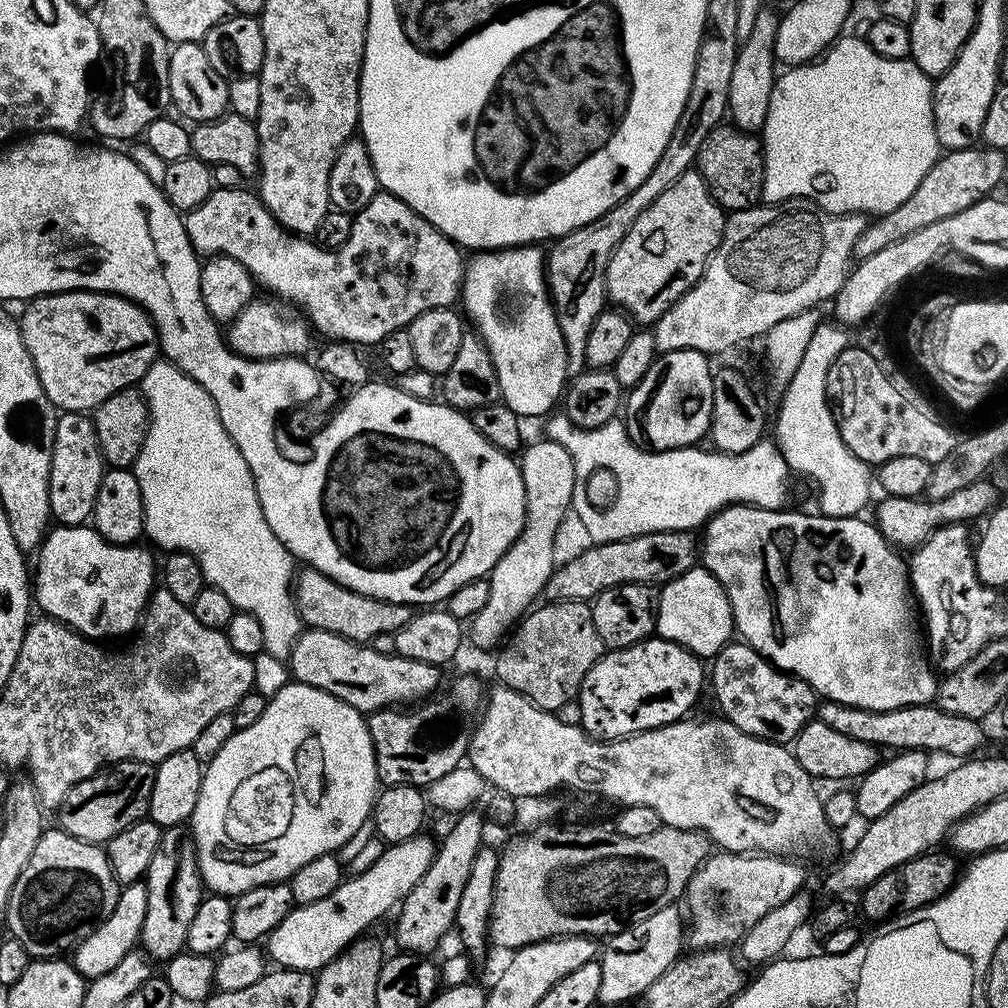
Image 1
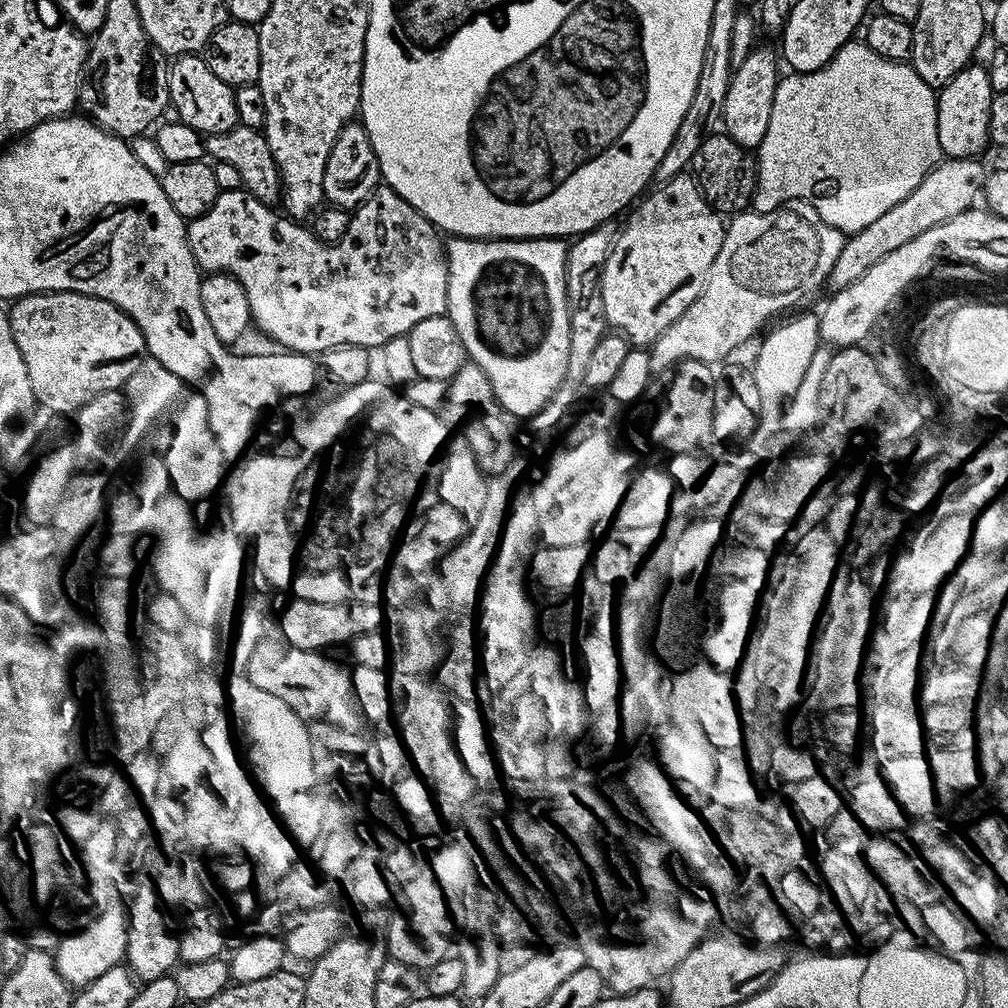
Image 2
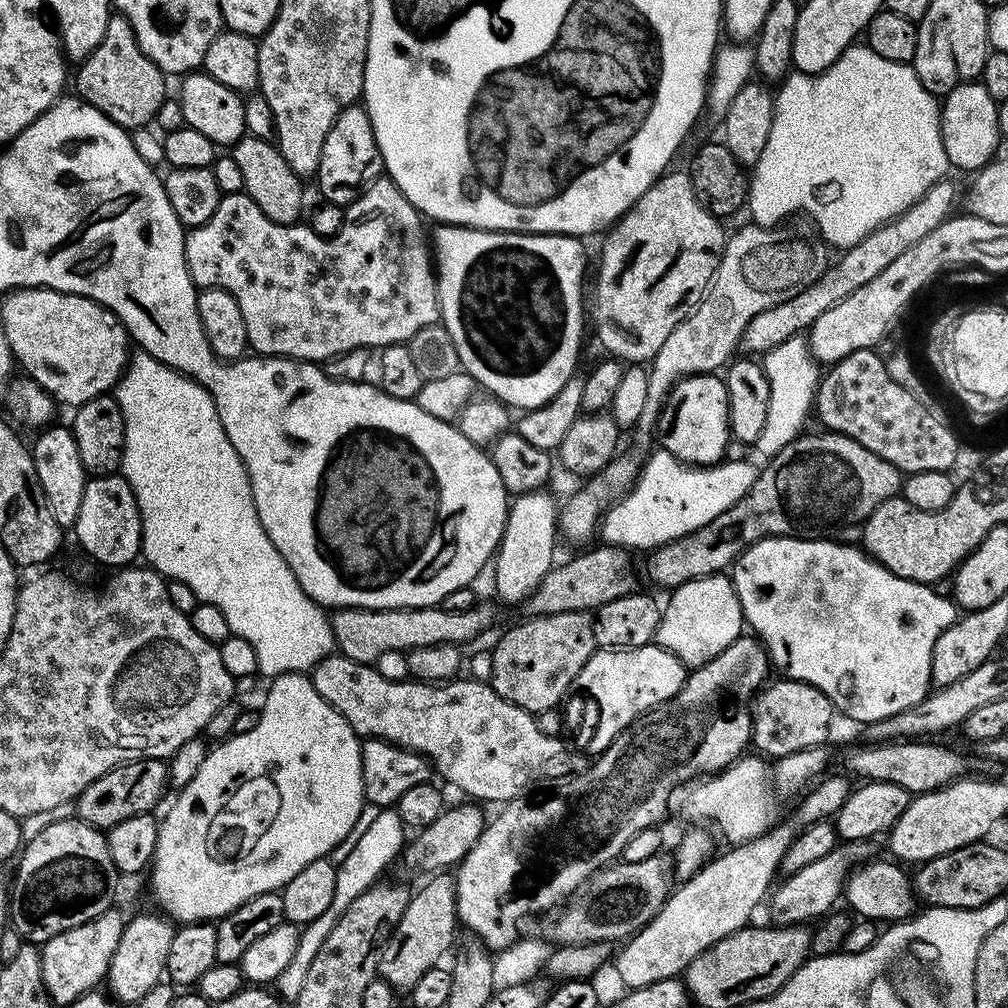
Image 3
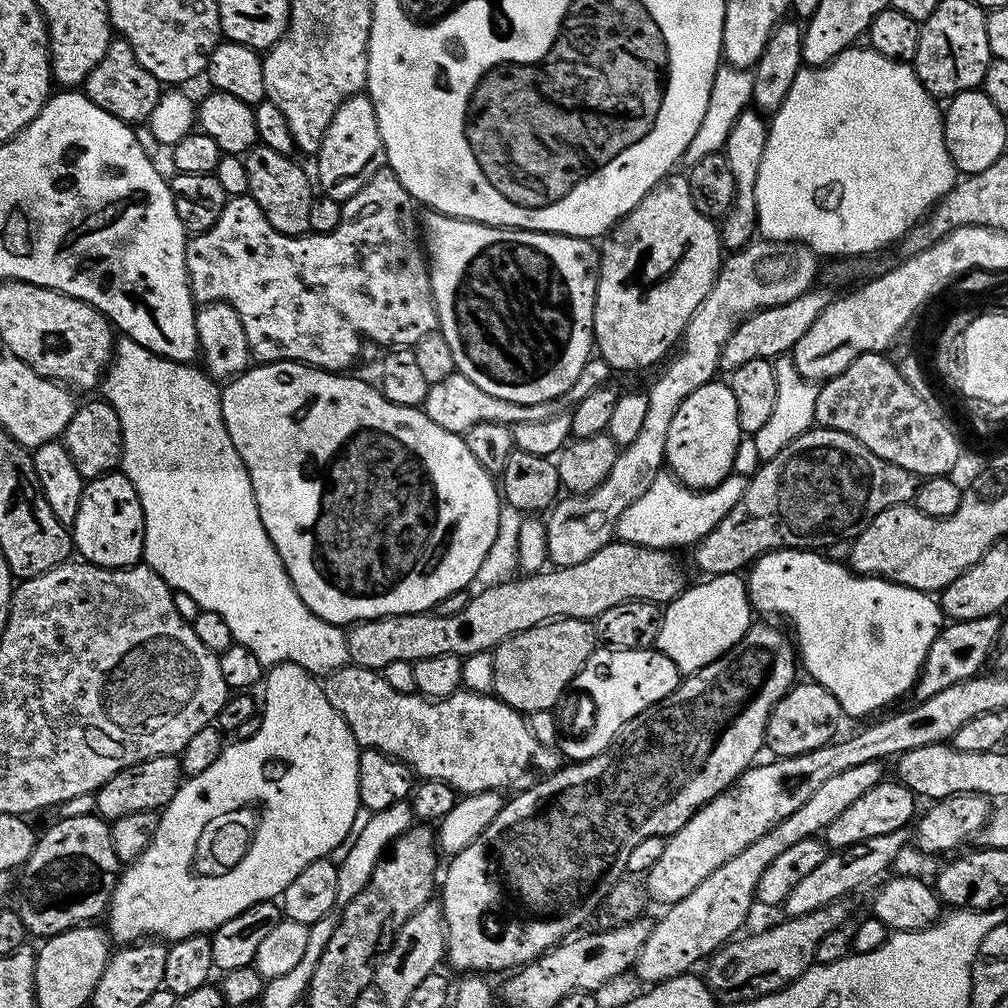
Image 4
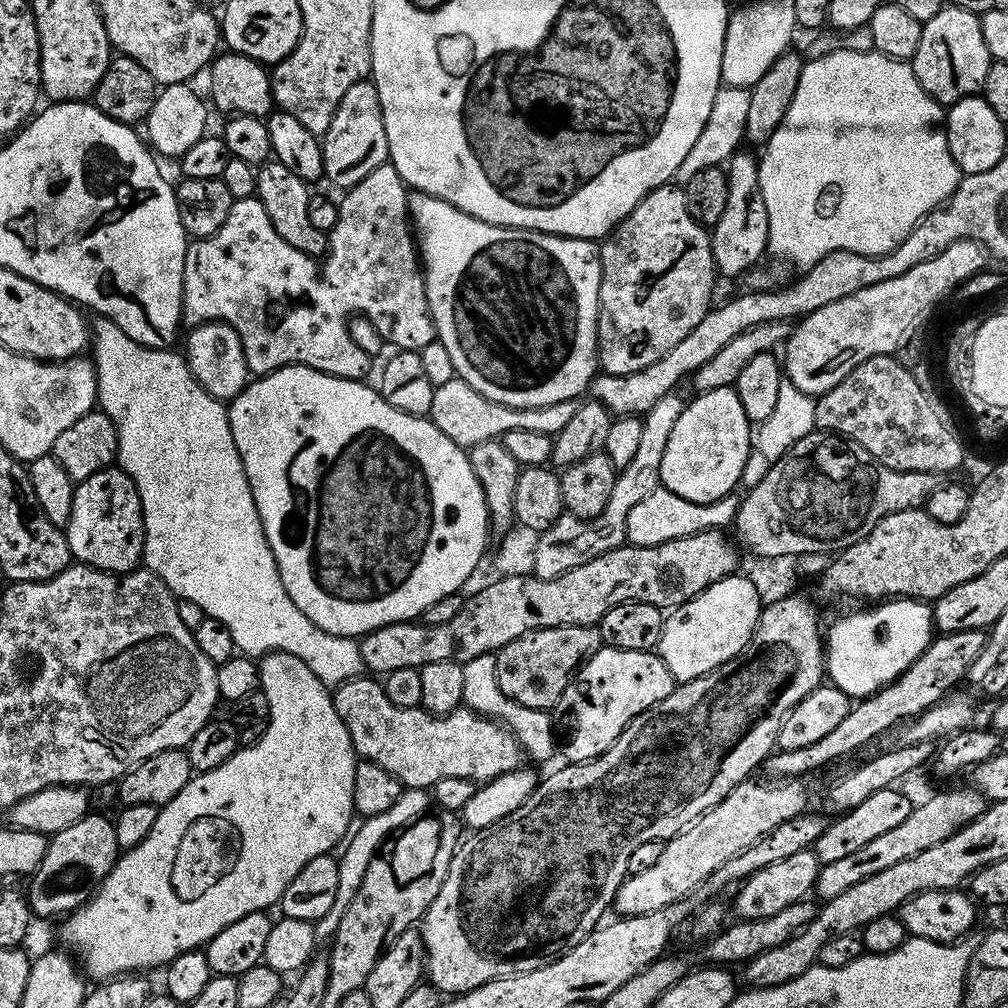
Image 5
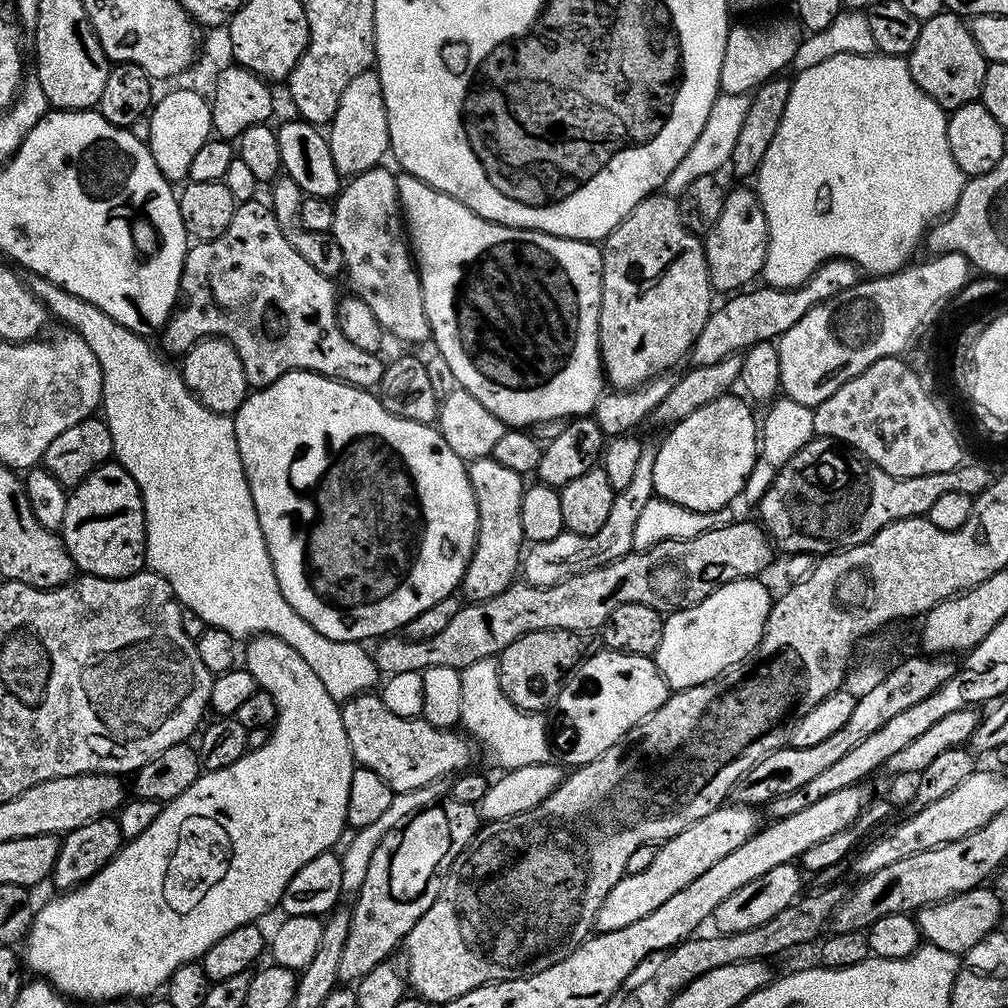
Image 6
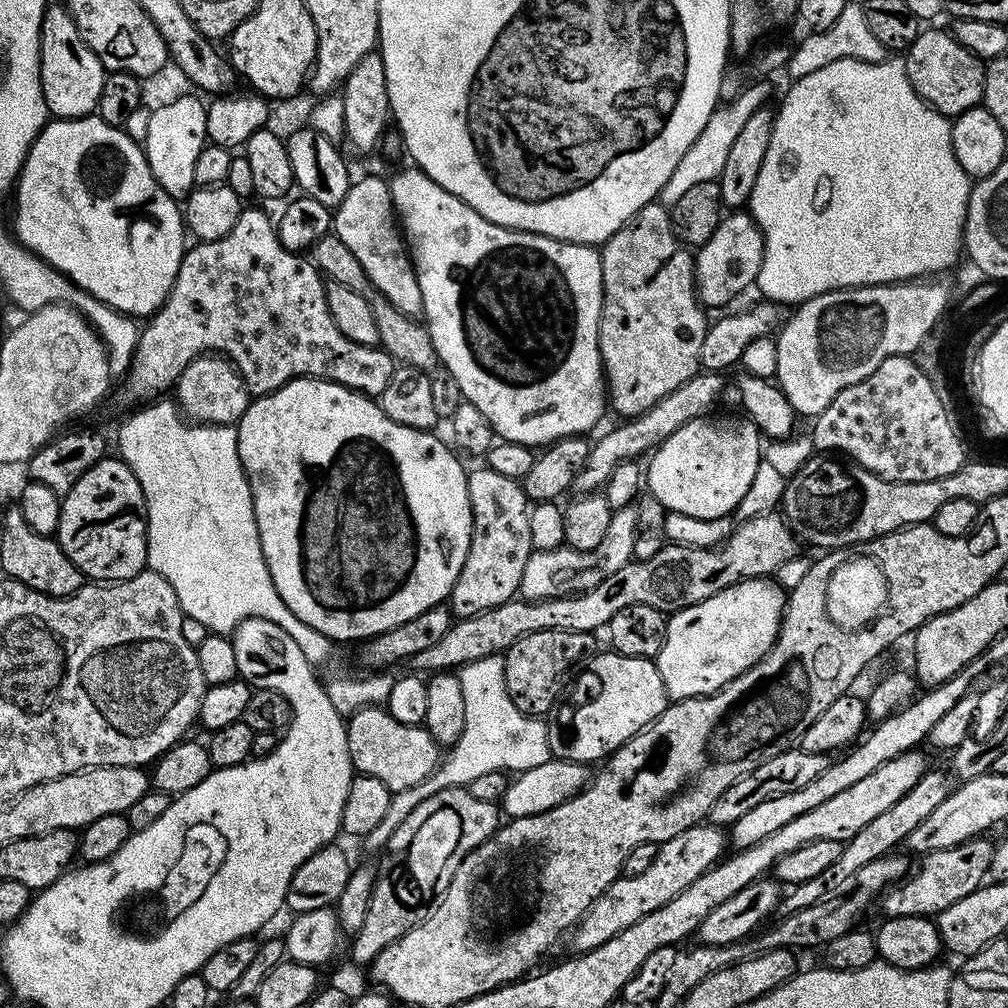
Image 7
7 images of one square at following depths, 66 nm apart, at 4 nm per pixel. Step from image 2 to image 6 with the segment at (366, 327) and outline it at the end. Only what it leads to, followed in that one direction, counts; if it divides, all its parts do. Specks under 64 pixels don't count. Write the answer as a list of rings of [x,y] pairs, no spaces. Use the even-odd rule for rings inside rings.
[[[385,166],[368,168],[349,179],[335,197],[331,235],[344,251],[348,284],[354,295],[370,306],[389,337],[431,337],[422,298],[420,273],[414,263],[402,219],[396,176]],[[263,199],[237,203],[236,213],[226,230],[213,240],[193,243],[184,255],[180,275],[178,303],[172,316],[162,329],[165,353],[183,357],[200,340],[207,336],[222,336],[231,342],[242,358],[249,389],[270,386],[287,372],[316,372],[331,380],[342,380],[365,390],[375,389],[382,378],[385,363],[352,344],[336,324],[338,293],[329,277],[318,274],[298,250],[290,246],[288,237],[280,227],[271,207]]]

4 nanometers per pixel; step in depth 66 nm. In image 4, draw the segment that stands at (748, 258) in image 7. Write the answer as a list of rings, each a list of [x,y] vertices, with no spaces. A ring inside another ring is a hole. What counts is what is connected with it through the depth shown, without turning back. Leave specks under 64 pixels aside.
[[[747,108],[738,116],[738,121],[730,130],[730,137],[724,144],[723,156],[730,166],[733,175],[735,196],[730,210],[721,219],[720,242],[721,247],[733,252],[755,239],[757,233],[757,178],[758,169],[762,164],[762,154],[765,153],[765,143],[768,140],[767,121],[755,109]]]

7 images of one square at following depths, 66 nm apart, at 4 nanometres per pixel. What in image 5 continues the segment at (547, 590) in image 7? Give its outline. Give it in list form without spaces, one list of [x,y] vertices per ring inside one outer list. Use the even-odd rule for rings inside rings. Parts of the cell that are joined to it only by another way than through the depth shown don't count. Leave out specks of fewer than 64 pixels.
[[[671,394],[662,398],[649,412],[644,413],[642,439],[634,454],[634,462],[630,462],[630,466],[623,468],[617,475],[609,501],[597,517],[592,520],[580,520],[576,516],[565,514],[557,518],[554,526],[539,533],[537,548],[534,550],[534,575],[543,580],[558,578],[558,574],[566,574],[566,570],[574,570],[574,566],[582,566],[582,562],[590,562],[590,558],[598,558],[625,543],[630,510],[634,510],[634,506],[638,506],[661,487],[662,453],[666,451],[670,430],[674,430],[674,422],[678,422],[678,414],[682,414],[685,405],[685,401],[679,400],[677,396]]]

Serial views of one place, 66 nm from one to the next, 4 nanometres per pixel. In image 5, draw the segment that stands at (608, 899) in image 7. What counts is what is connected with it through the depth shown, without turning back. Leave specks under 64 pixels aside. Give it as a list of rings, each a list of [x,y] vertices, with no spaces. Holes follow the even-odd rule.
[[[756,778],[742,781],[718,806],[703,812],[692,825],[667,841],[655,864],[621,881],[613,900],[615,911],[620,916],[637,916],[685,899],[723,862],[749,849],[782,826],[782,822],[801,815],[809,807],[808,788],[803,779],[763,783],[759,784]]]

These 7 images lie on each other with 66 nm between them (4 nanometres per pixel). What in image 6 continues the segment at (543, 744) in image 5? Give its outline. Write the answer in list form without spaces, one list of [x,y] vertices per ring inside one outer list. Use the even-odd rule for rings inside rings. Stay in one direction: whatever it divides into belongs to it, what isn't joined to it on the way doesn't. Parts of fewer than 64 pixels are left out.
[[[482,659],[461,671],[462,676],[462,714],[461,727],[464,727],[491,753],[491,760],[503,771],[522,766],[547,763],[552,756],[552,744],[548,742],[548,732],[544,716],[539,713],[524,713],[514,707],[505,696],[498,678],[497,659]]]

